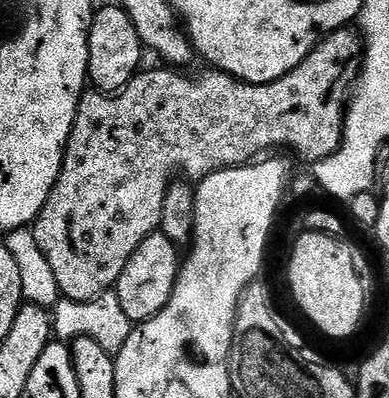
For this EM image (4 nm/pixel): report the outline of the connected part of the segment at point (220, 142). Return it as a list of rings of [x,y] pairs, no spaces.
[[[344,29],[335,31],[331,35],[324,35],[319,44],[309,52],[305,61],[297,65],[285,77],[268,83],[243,83],[232,75],[214,69],[203,69],[200,75],[183,75],[179,69],[163,69],[167,71],[140,70],[127,87],[118,93],[104,93],[94,89],[88,90],[81,97],[77,117],[73,129],[69,133],[67,147],[63,150],[63,164],[61,173],[49,193],[49,201],[41,209],[41,213],[35,219],[33,230],[37,237],[37,245],[41,245],[41,253],[45,253],[45,261],[53,268],[53,277],[57,277],[57,285],[62,298],[77,301],[93,301],[101,297],[105,292],[112,290],[119,282],[121,273],[125,273],[125,265],[129,265],[129,257],[137,253],[137,245],[145,241],[145,237],[156,234],[159,231],[161,221],[161,205],[165,202],[165,193],[171,188],[176,177],[183,176],[191,181],[202,181],[215,171],[228,171],[231,167],[247,167],[250,159],[271,151],[274,147],[291,147],[291,151],[303,163],[314,165],[325,161],[330,155],[336,155],[343,146],[343,123],[347,120],[347,104],[355,89],[355,82],[359,80],[359,72],[363,70],[363,40],[354,30]]]

